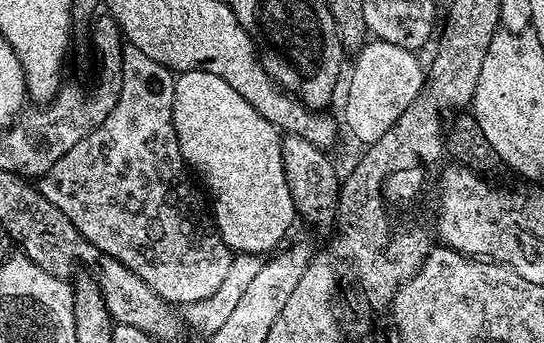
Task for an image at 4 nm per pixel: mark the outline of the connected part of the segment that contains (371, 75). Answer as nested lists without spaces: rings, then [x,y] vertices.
[[[366,41],[360,50],[356,51],[353,71],[348,71],[349,91],[345,94],[345,122],[349,130],[361,141],[368,144],[379,140],[399,116],[403,116],[407,104],[419,96],[425,86],[427,77],[426,67],[421,66],[418,55],[407,48],[399,48],[395,44]]]

